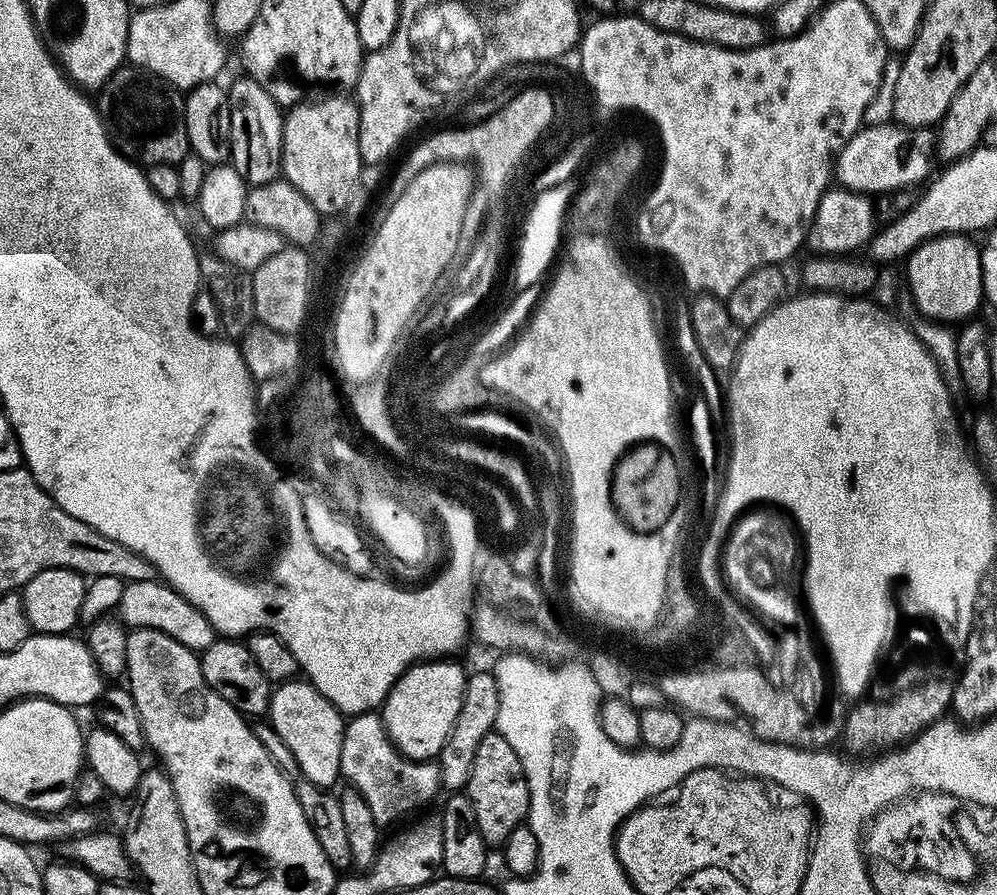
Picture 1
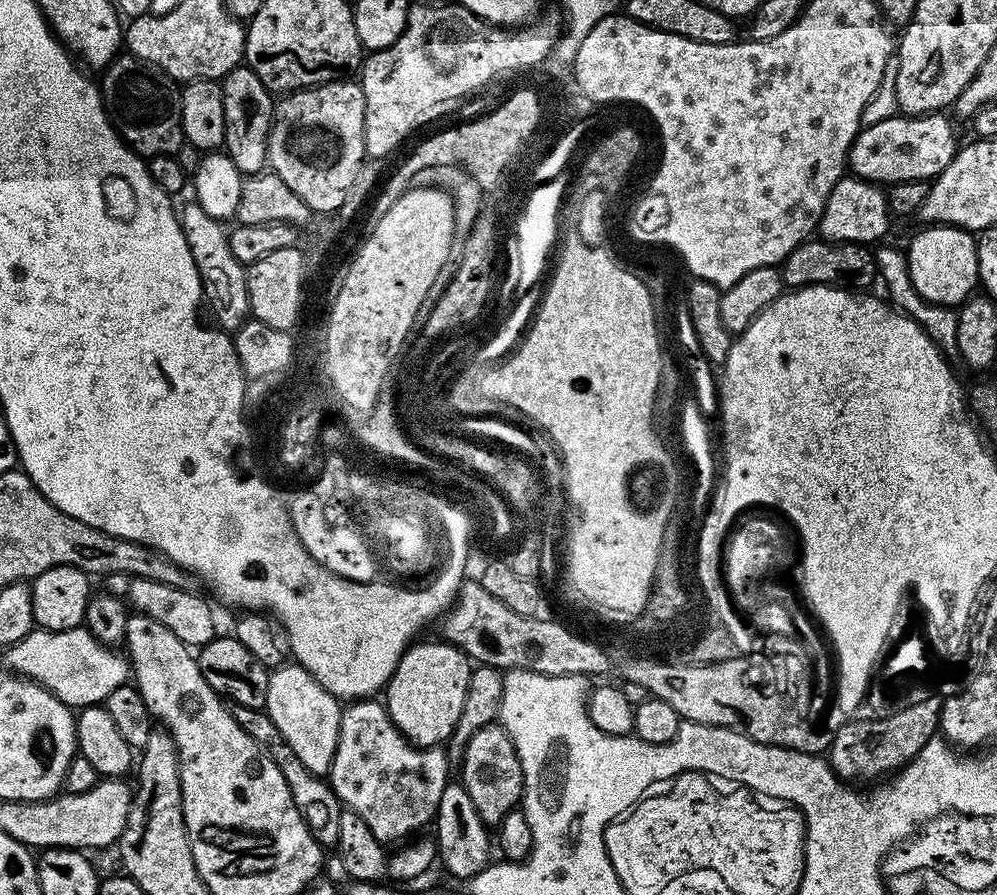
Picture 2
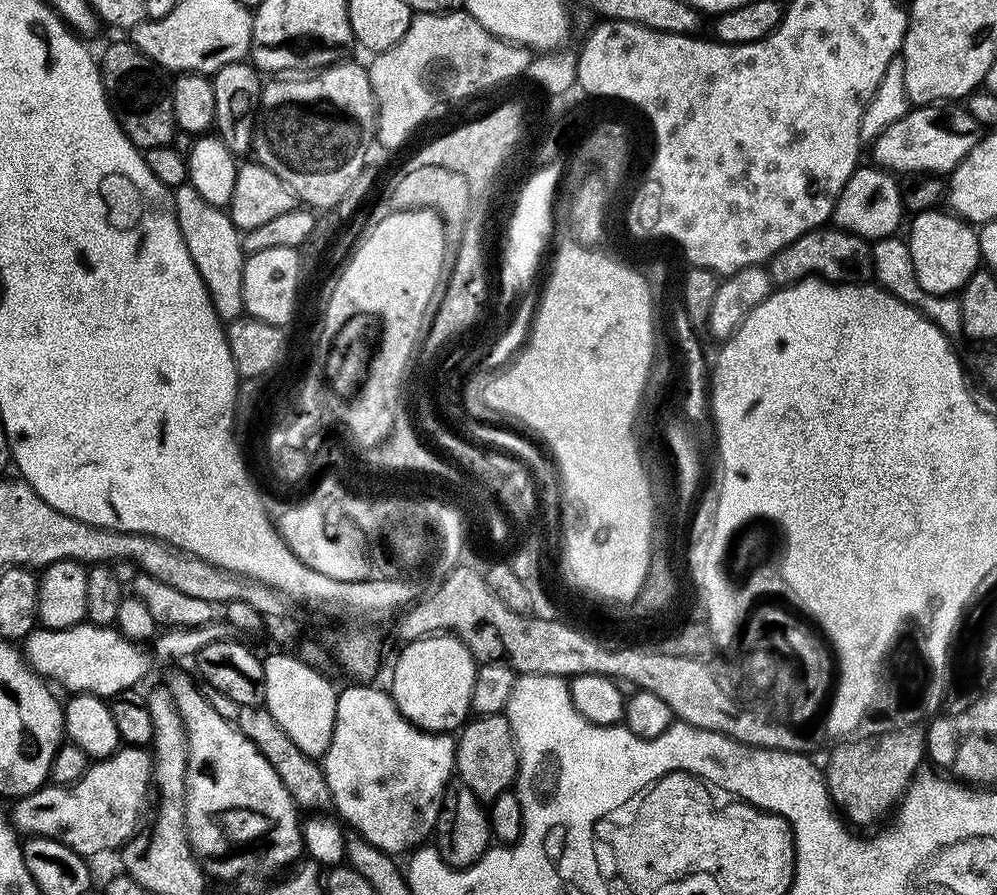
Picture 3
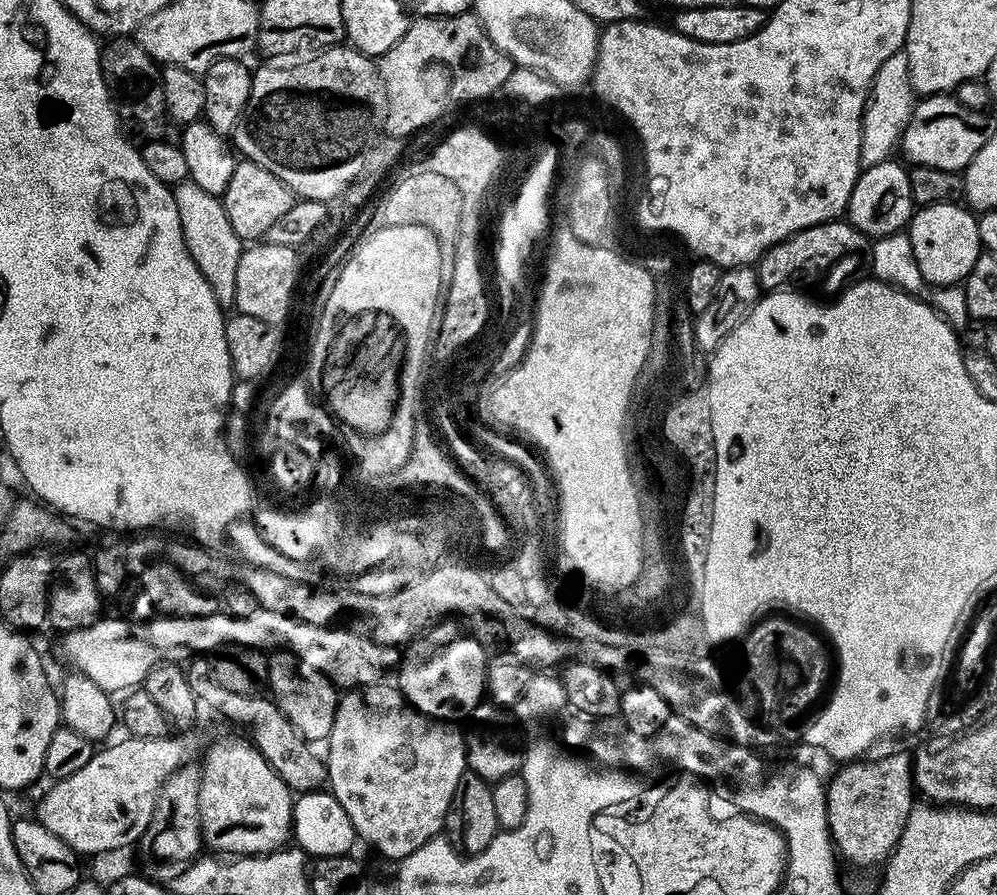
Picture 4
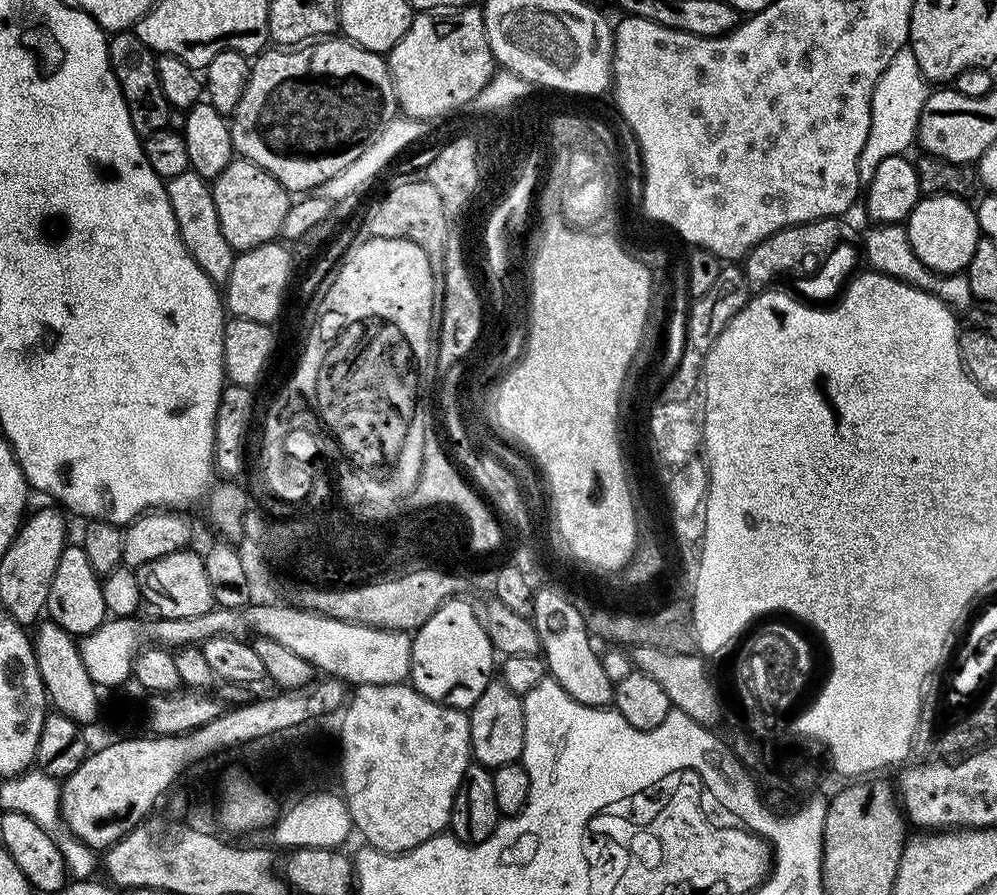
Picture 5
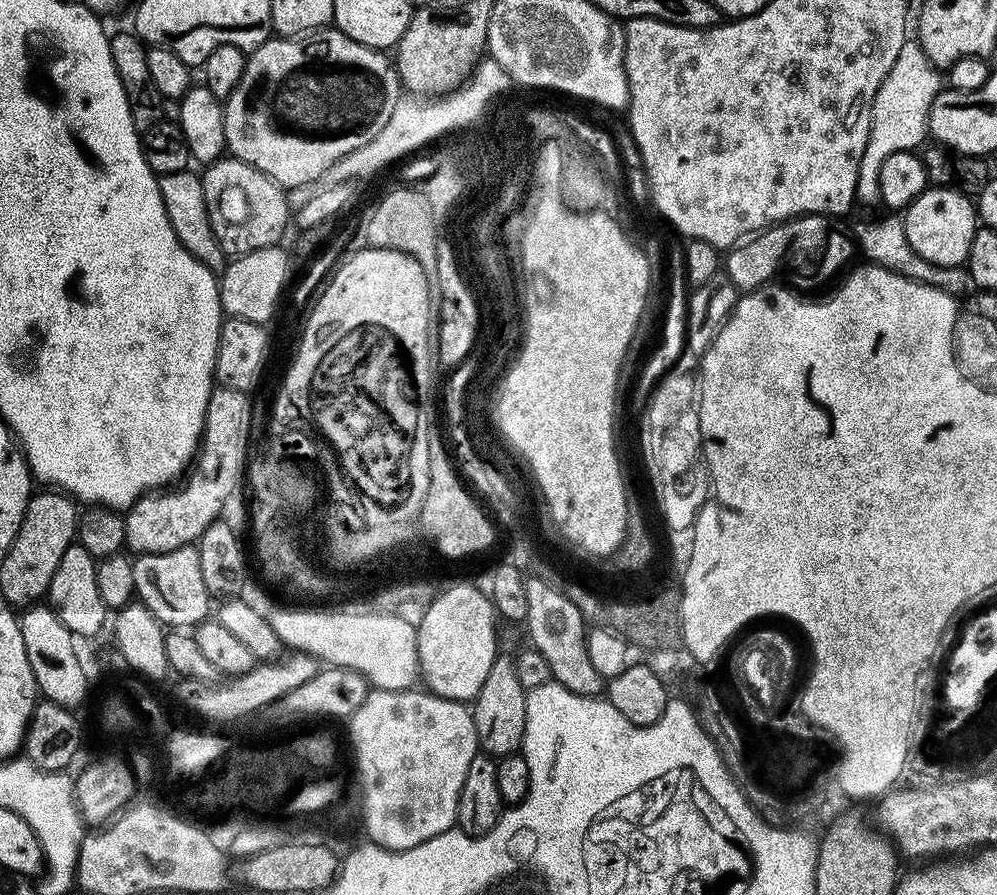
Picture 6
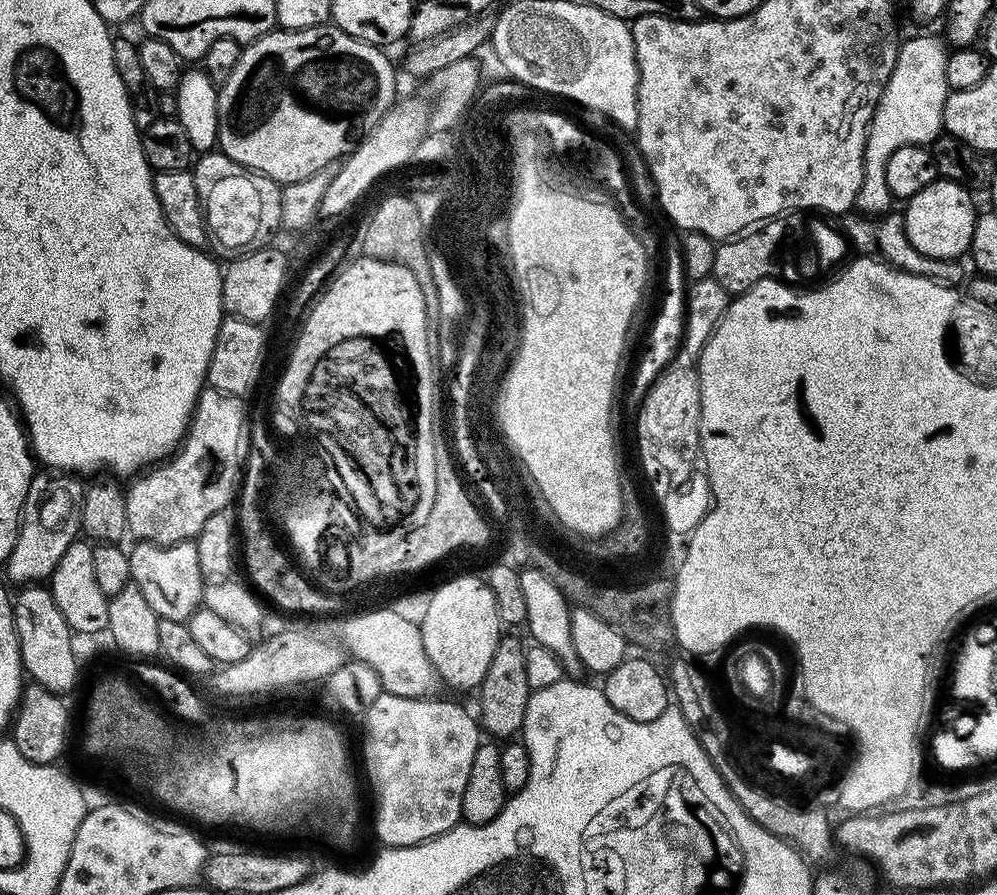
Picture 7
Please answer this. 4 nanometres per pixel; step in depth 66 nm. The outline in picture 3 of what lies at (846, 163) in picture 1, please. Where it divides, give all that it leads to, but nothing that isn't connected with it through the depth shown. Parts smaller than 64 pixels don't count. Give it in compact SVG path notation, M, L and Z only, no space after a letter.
M956 102L922 104L898 118L898 122L886 126L886 130L871 141L871 163L893 174L951 174L981 138L980 124L970 118L967 107Z

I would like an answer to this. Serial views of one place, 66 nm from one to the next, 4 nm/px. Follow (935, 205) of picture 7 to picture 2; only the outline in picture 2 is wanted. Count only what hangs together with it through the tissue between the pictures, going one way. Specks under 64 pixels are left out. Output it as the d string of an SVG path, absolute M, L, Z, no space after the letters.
M934 224L921 227L921 232L909 242L906 247L908 258L908 269L910 270L910 279L914 282L914 290L922 294L935 304L947 304L949 306L959 306L977 291L980 271L978 270L978 254L976 246L977 237L966 228L954 228L951 224Z

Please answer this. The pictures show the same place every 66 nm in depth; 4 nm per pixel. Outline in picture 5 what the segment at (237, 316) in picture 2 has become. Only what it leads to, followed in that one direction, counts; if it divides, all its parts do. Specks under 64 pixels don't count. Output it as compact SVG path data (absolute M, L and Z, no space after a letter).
M191 170L178 174L178 178L170 178L166 182L170 206L174 210L174 218L178 222L178 230L190 258L198 262L202 274L210 278L217 286L227 285L230 270L234 266L237 253L233 252L230 242L222 234L222 226L218 226L218 210L214 210L214 198L209 181Z

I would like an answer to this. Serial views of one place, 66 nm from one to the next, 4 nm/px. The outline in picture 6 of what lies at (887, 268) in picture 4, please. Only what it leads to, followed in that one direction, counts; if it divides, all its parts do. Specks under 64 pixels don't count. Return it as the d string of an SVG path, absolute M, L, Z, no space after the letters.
M896 214L884 215L888 216L882 217L881 220L868 220L865 224L860 224L854 228L855 243L862 256L864 252L865 258L868 259L865 261L882 268L888 268L900 276L905 276L908 280L918 281L919 284L929 284L935 288L940 288L943 292L950 293L954 298L960 298L960 295L963 297L969 291L969 289L967 290L970 288L967 267L951 268L950 266L938 266L926 262L926 258L922 258L914 250L914 246L910 246L910 242L906 238L903 219Z

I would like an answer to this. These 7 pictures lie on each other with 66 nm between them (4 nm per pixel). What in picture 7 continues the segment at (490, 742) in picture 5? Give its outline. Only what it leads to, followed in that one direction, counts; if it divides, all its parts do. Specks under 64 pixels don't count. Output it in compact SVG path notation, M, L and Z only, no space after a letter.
M501 635L498 646L494 646L494 658L490 658L490 666L486 669L486 678L482 678L478 695L480 695L480 712L478 711L478 720L482 725L483 731L488 732L489 737L500 738L496 736L508 736L504 738L512 738L512 736L521 731L524 727L524 719L526 718L526 706L528 700L533 694L530 682L526 682L526 654L524 653L526 644L516 636Z

